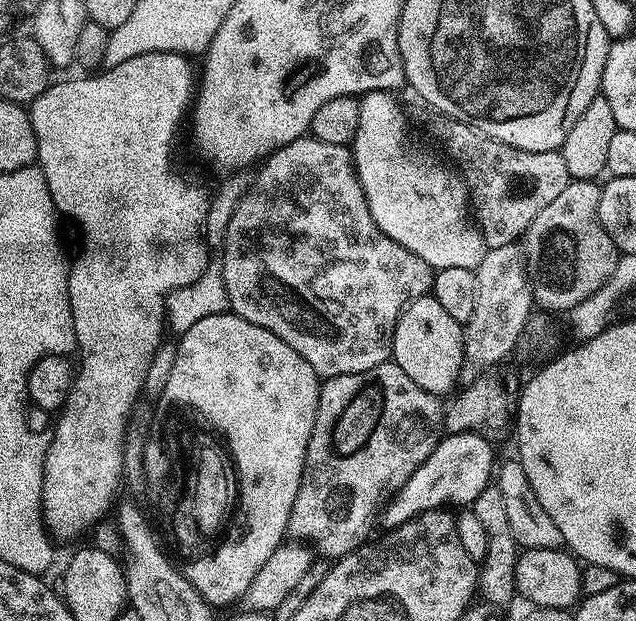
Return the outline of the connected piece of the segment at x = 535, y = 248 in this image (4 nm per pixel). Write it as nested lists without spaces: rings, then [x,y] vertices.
[[[571,180],[570,185],[564,187],[564,191],[560,191],[560,195],[556,195],[556,199],[552,199],[552,203],[548,203],[544,207],[544,211],[540,211],[540,215],[536,215],[536,219],[532,219],[532,223],[526,229],[525,233],[522,234],[520,238],[520,252],[522,254],[522,260],[525,262],[526,275],[530,282],[530,292],[539,306],[543,305],[546,309],[563,309],[563,311],[575,309],[580,303],[584,303],[584,299],[588,299],[588,295],[592,295],[598,290],[612,275],[612,271],[618,266],[618,258],[620,256],[618,248],[612,243],[612,239],[608,239],[608,231],[604,231],[604,227],[598,218],[601,194],[602,185],[599,184],[597,180]]]

